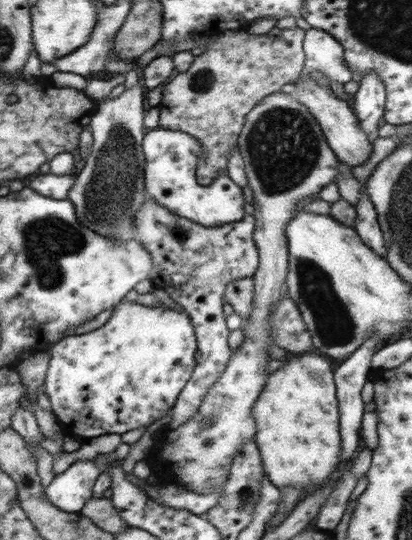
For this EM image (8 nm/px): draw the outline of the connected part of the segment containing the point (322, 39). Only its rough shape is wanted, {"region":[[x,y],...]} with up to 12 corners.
{"region":[[305,29],[304,67],[330,81],[352,81],[343,46],[329,32]]}

